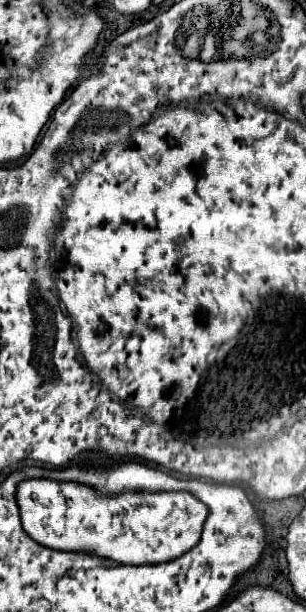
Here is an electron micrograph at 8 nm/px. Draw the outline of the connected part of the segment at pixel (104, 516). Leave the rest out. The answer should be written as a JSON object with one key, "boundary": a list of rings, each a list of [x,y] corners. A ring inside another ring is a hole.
{"boundary":[[[26,480],[18,486],[22,526],[38,544],[92,554],[128,566],[162,564],[176,560],[194,548],[202,534],[208,508],[186,492],[126,492],[122,496],[98,496],[84,484],[54,480]]]}

